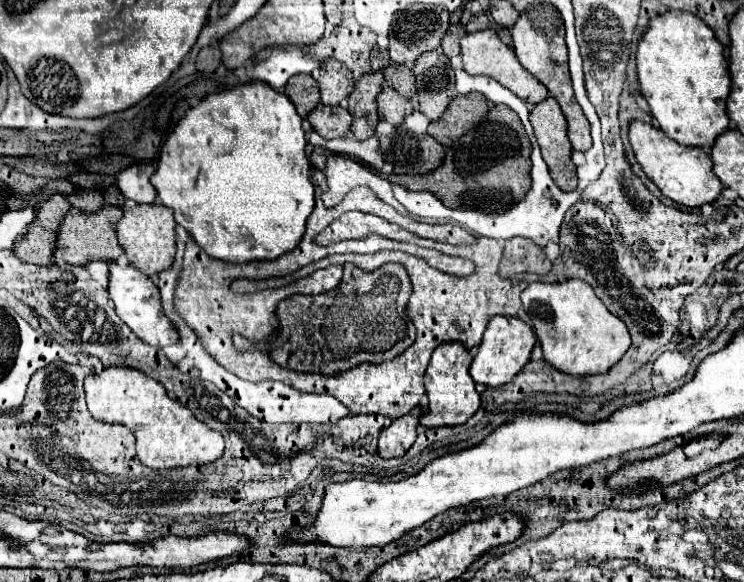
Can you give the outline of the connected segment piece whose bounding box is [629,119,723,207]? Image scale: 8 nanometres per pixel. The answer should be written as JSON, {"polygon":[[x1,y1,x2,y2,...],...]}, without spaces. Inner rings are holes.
{"polygon":[[637,119,629,125,629,143,643,173,659,187,659,191,667,199,679,205,701,207,703,203,713,203,719,191,723,189,717,175,713,175,711,157,699,147,683,147,669,139,661,129]]}

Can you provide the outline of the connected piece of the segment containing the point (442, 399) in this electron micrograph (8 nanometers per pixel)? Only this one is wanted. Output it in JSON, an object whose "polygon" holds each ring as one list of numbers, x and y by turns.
{"polygon":[[441,343,429,361,425,371,425,391,429,397,429,409,419,417,423,427,441,427,441,425,459,425,465,423,481,405,479,393,475,389,475,381,469,375,471,353,463,347,463,343]]}

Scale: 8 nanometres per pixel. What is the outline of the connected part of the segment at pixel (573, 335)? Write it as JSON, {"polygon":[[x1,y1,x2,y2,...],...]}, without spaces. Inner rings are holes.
{"polygon":[[579,279,563,283,529,283,521,293,523,309,543,347,543,357,559,371,571,375,605,373,629,349,631,337,623,321,607,311,593,289]]}

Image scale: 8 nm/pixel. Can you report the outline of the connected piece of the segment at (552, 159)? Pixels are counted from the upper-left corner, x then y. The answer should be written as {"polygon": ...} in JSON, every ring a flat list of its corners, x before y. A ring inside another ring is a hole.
{"polygon":[[553,97,543,99,531,109,531,125,541,147,541,155,549,167,555,185,563,191,577,187,575,165,571,161,571,143,567,139,567,121]]}

